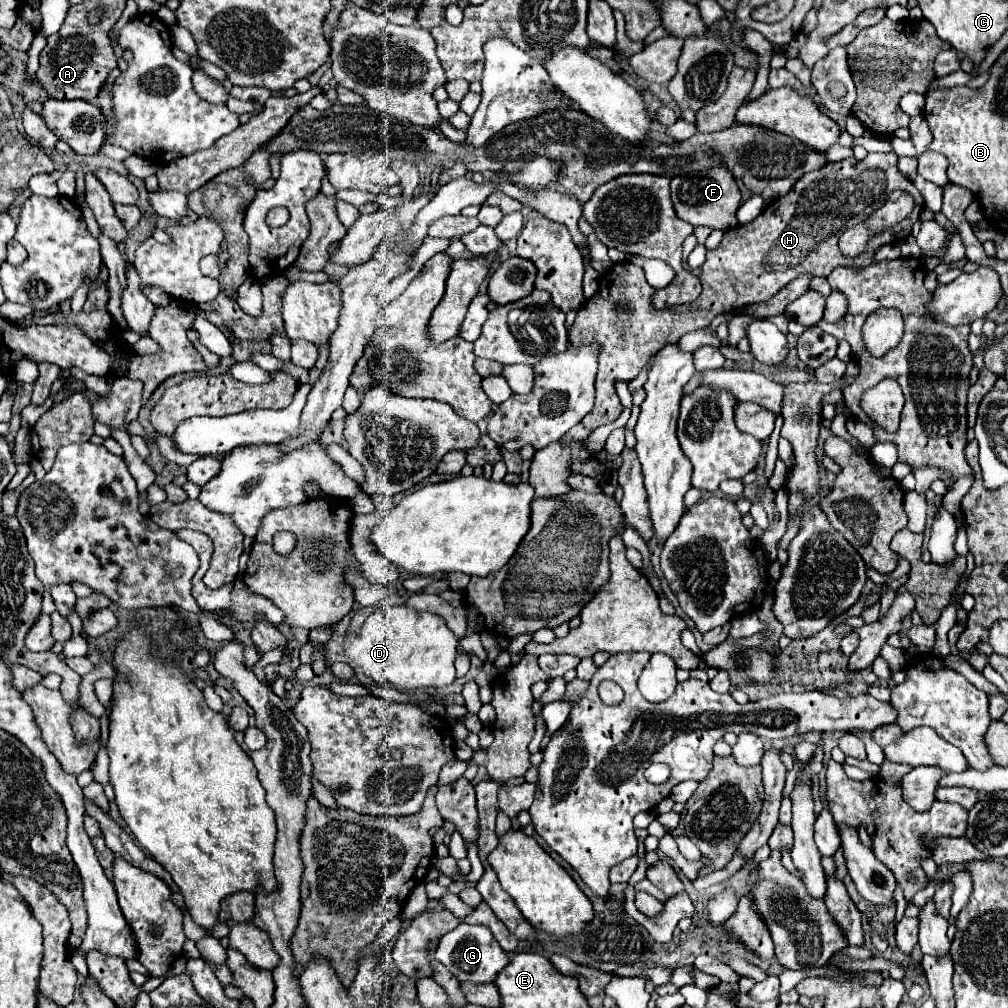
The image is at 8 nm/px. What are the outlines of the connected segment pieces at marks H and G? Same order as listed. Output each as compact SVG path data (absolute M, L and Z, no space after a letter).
M895 153L869 155L871 161L867 163L845 159L839 163L827 163L823 169L807 173L805 177L801 177L801 181L793 185L787 197L781 197L779 201L767 205L755 221L725 231L719 247L707 251L707 261L703 263L703 273L699 275L703 291L693 303L677 305L675 309L655 311L649 301L653 295L653 287L649 287L643 269L637 265L625 267L625 263L613 265L611 271L601 277L599 293L587 299L569 331L569 341L573 345L587 345L593 341L603 345L595 381L597 399L593 411L583 417L583 425L589 429L597 429L617 419L623 405L615 393L613 383L617 379L635 379L645 367L649 355L663 349L665 343L677 343L679 337L683 337L685 333L707 327L711 319L723 311L769 301L789 281L807 271L827 277L835 267L845 265L837 247L839 235L855 223L863 221L875 209L879 209L887 199L889 185L909 191L915 197L911 221L903 221L893 231L889 231L889 243L893 239L903 241L905 237L909 237L913 225L919 221L919 213L923 209L923 195L897 169Z
M459 923L453 931L445 933L439 947L437 947L437 961L441 961L459 981L473 981L473 983L493 983L499 969L509 963L509 955L501 949L489 929L481 925L467 925Z

